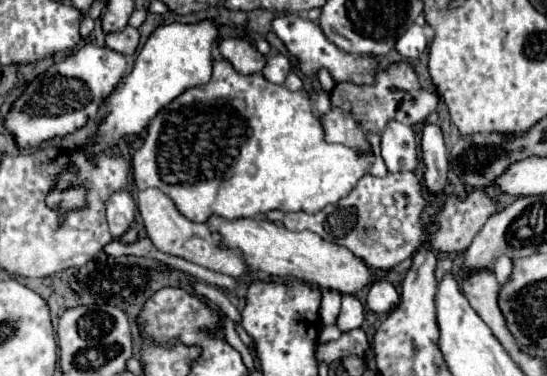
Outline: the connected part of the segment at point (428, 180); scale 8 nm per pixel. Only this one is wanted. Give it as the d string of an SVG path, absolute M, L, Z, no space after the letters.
M425 125L423 127L423 139L421 139L421 153L423 163L427 167L425 171L425 187L433 193L441 193L447 183L447 149L441 137L441 131L437 125Z

